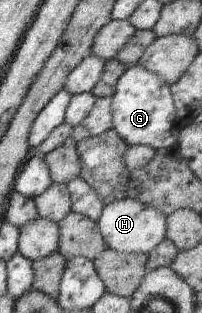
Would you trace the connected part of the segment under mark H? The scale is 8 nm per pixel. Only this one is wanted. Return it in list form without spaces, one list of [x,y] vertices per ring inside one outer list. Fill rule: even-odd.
[[[130,198],[120,199],[103,206],[97,224],[107,247],[124,253],[149,254],[156,249],[156,245],[166,235],[166,216],[153,207]]]

